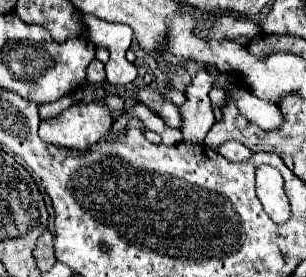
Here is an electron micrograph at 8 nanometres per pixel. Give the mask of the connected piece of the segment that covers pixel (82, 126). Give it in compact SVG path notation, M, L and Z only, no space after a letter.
M73 104L59 116L41 120L39 138L55 146L87 150L109 132L111 124L113 118L105 104Z

